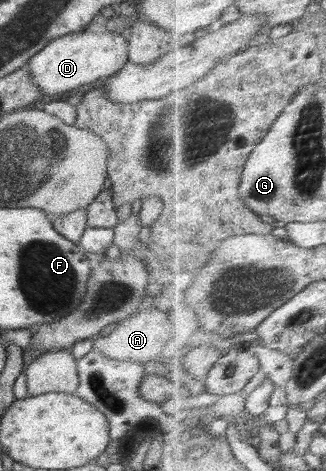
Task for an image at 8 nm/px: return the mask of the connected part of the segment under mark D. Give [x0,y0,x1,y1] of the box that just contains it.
[26,30,128,97]

